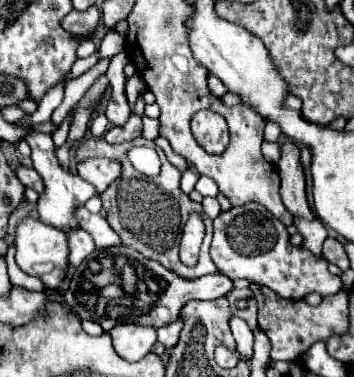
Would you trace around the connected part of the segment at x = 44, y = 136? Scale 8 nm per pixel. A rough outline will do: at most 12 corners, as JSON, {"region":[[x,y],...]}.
{"region":[[31,129],[33,169],[45,181],[43,223],[77,227],[73,209],[97,189],[65,171],[49,133]]}

